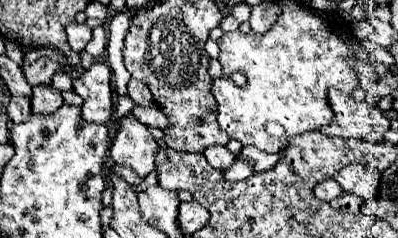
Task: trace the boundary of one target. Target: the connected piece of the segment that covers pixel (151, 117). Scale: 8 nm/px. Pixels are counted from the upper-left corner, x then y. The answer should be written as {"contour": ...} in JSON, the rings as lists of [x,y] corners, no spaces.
{"contour":[[[135,105],[131,115],[135,115],[135,119],[141,119],[143,125],[153,125],[153,127],[159,127],[159,129],[167,129],[169,127],[169,121],[161,113],[159,107],[141,107],[141,105]]]}

